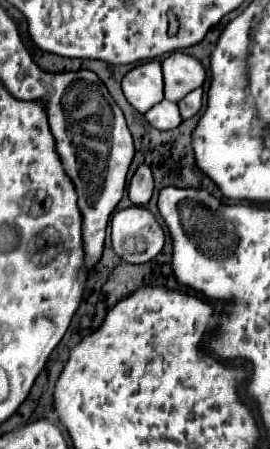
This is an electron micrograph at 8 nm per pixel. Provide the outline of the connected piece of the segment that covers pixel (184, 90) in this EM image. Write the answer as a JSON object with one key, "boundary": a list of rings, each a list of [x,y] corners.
{"boundary":[[[180,51],[170,53],[162,61],[162,73],[164,73],[164,97],[174,103],[180,101],[190,91],[198,89],[206,79],[206,71],[200,65],[200,61]]]}

